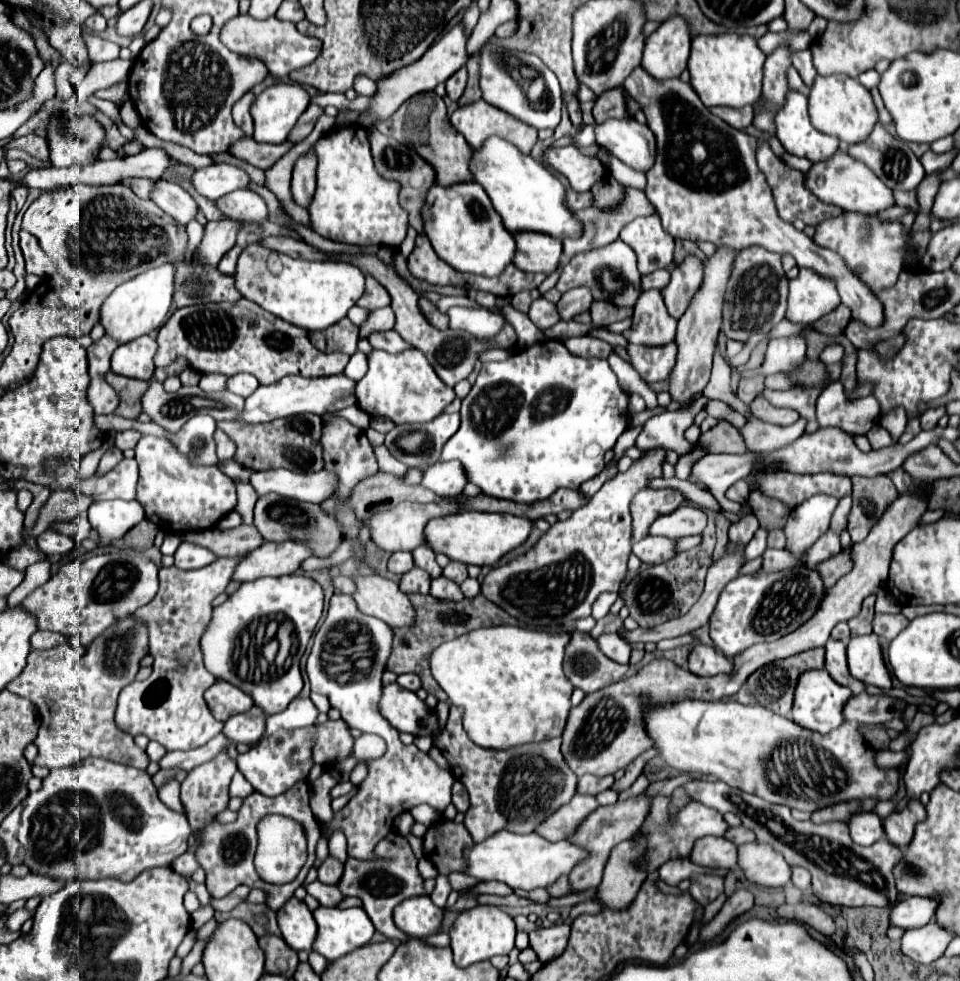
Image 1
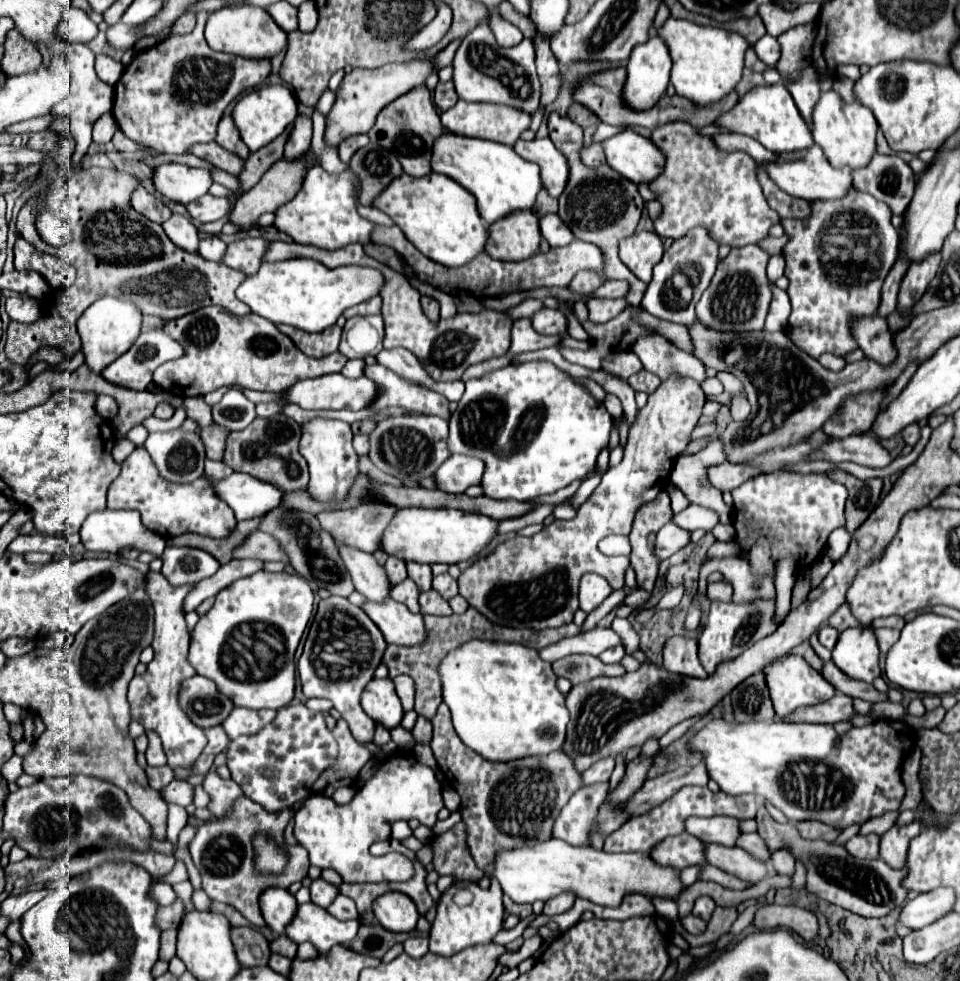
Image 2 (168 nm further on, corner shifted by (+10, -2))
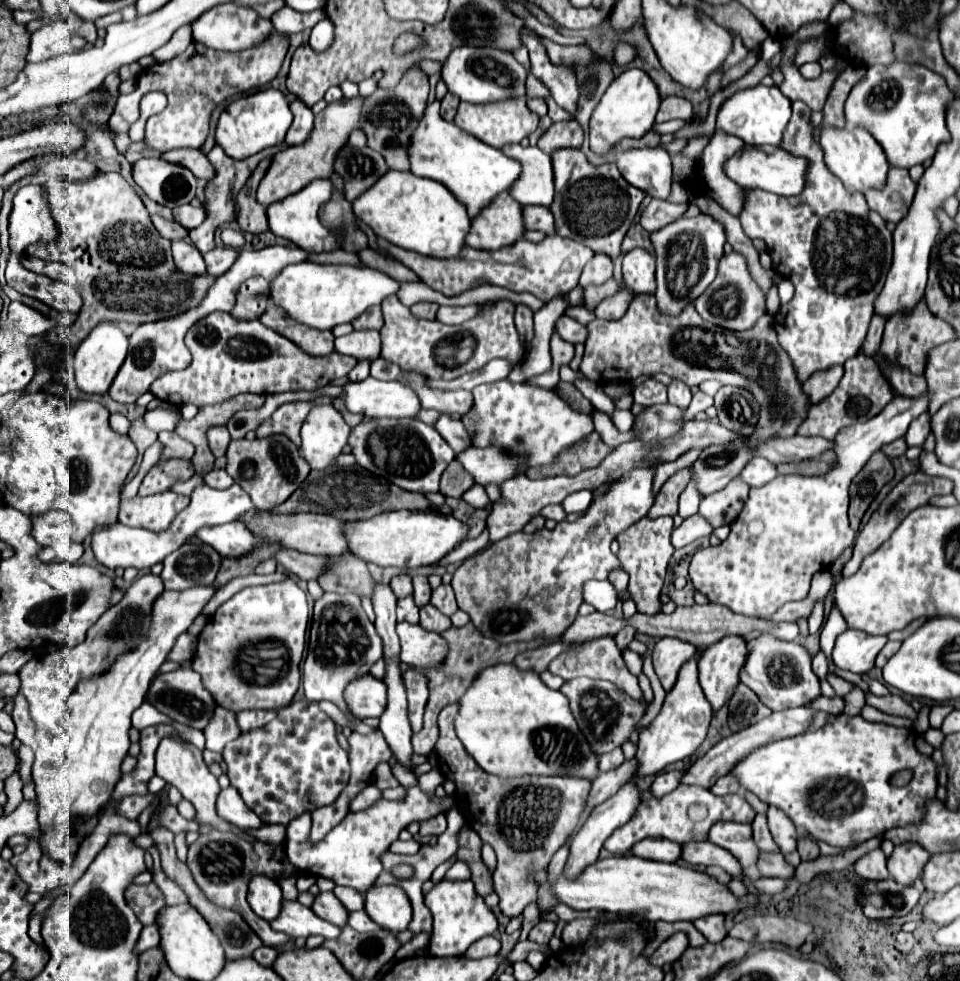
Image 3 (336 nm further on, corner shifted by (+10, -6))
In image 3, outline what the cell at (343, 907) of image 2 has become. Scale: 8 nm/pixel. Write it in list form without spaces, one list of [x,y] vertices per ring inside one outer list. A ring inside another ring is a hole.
[[[352,911],[350,913],[350,919],[348,919],[348,925],[360,933],[372,933],[372,931],[378,931],[382,929],[380,925],[376,925],[368,915],[366,911]]]

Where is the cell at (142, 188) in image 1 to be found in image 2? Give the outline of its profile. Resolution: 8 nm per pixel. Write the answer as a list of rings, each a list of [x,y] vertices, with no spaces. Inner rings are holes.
[[[138,185],[132,193],[132,207],[142,213],[144,217],[148,217],[150,221],[156,221],[156,223],[164,223],[168,217],[170,217],[170,209],[152,193],[148,193],[144,189],[144,185]]]

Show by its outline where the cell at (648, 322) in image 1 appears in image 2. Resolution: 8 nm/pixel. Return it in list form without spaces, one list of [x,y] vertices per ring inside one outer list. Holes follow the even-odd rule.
[[[646,333],[632,341],[632,351],[640,357],[644,369],[656,373],[660,379],[668,373],[680,373],[684,377],[694,377],[696,381],[706,381],[706,367],[700,359],[676,349],[672,341],[662,335]]]

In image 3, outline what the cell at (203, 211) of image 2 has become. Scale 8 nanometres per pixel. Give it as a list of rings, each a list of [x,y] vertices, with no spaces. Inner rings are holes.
[[[180,205],[174,209],[174,219],[186,227],[186,229],[194,229],[204,221],[206,213],[202,207],[192,207],[192,205]]]

